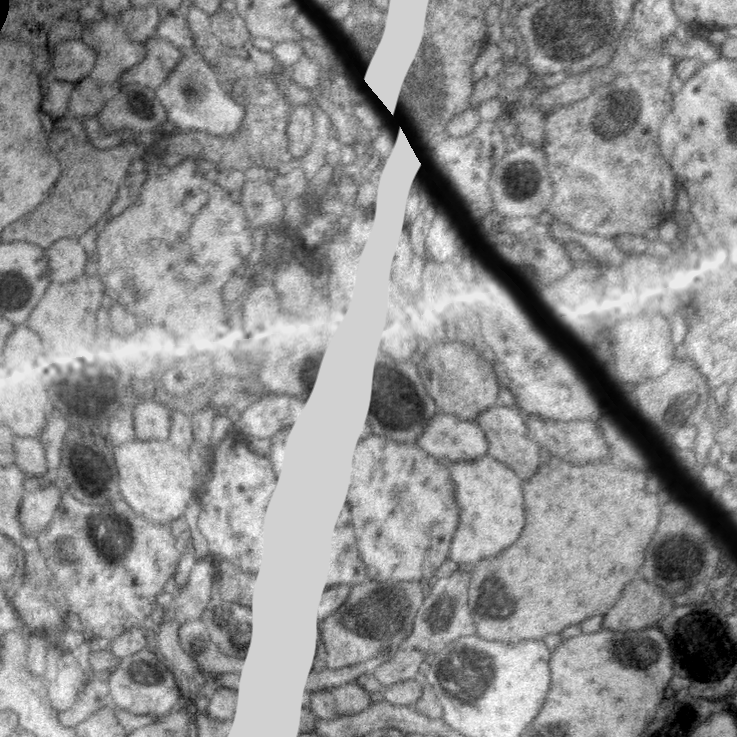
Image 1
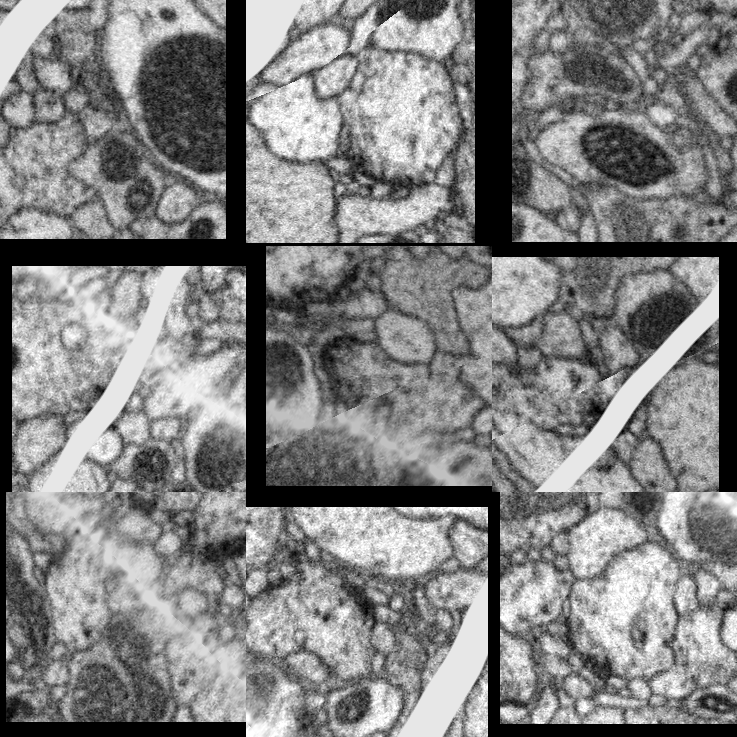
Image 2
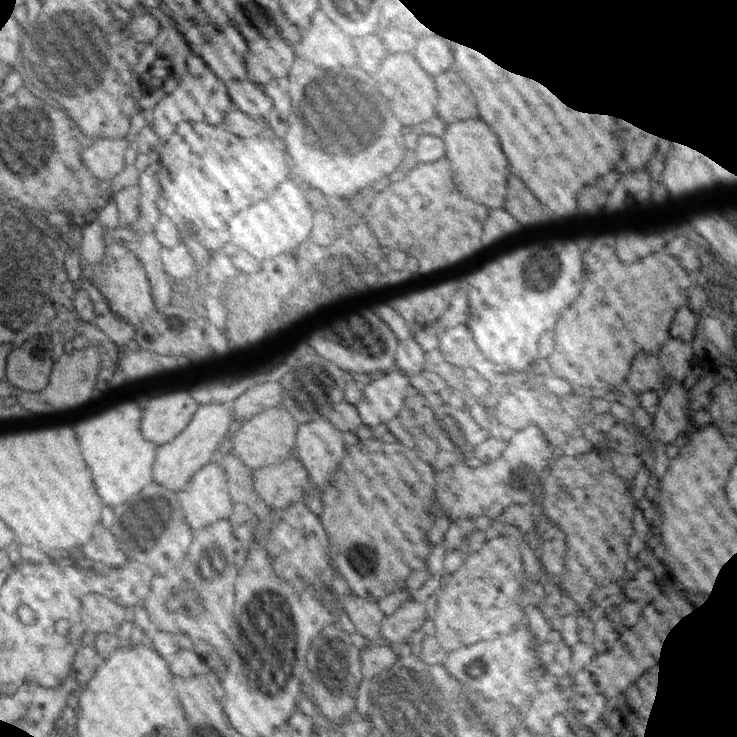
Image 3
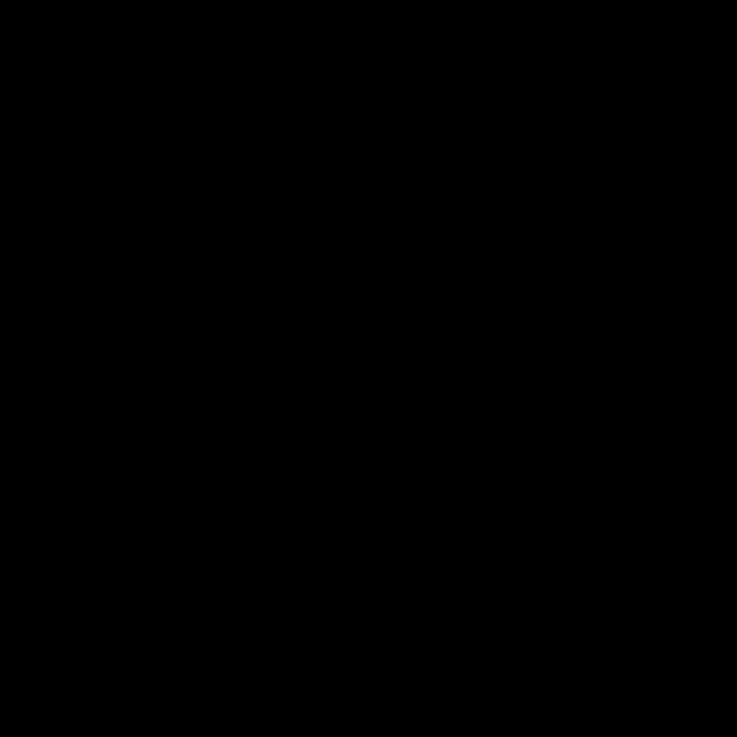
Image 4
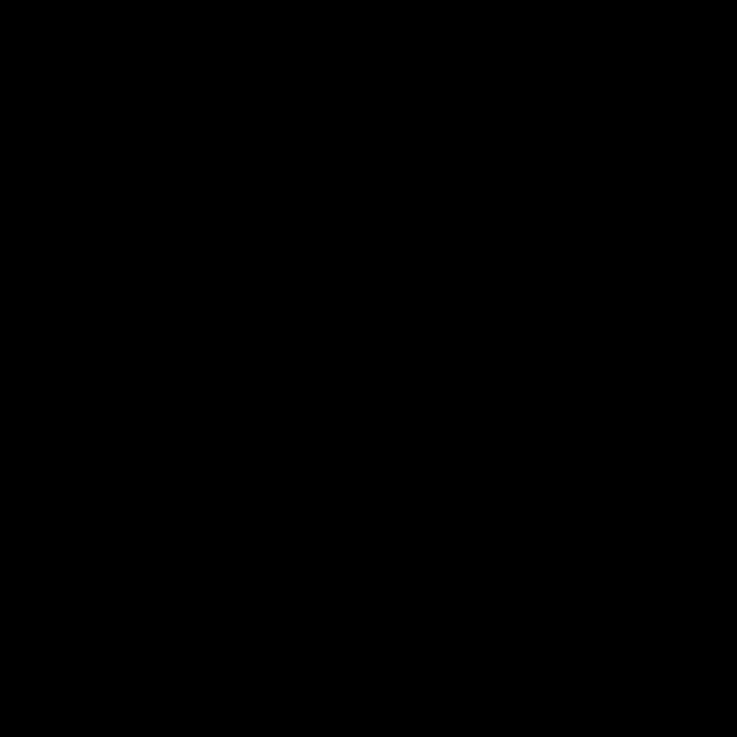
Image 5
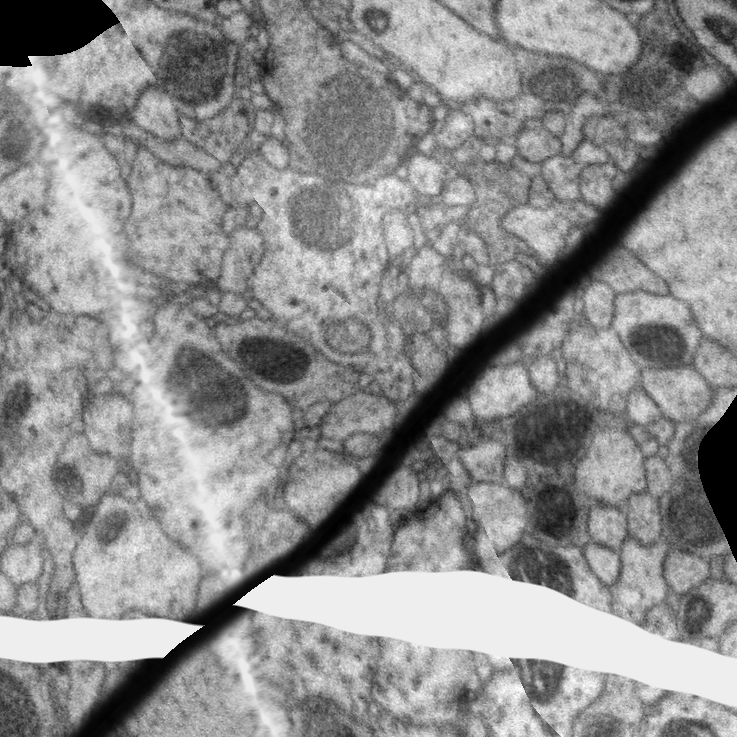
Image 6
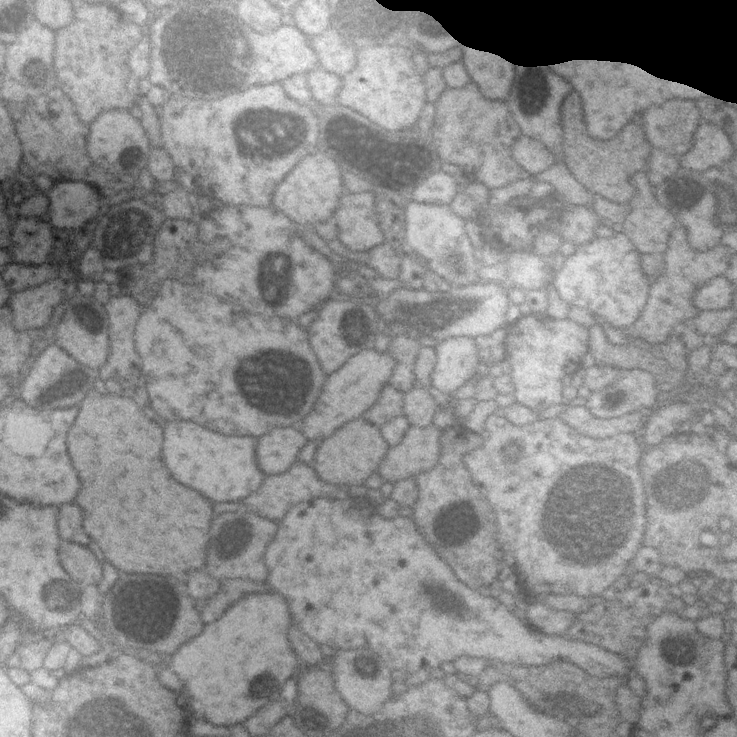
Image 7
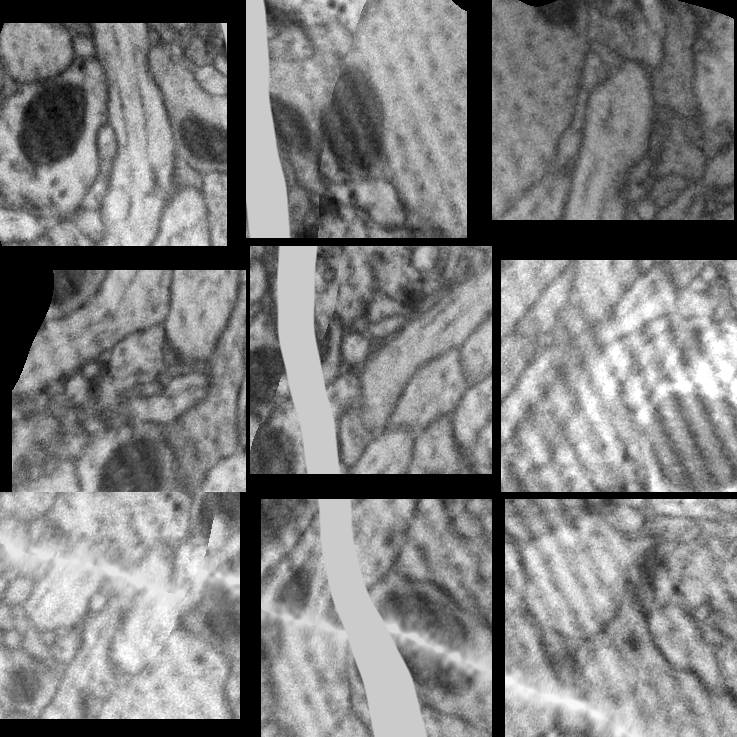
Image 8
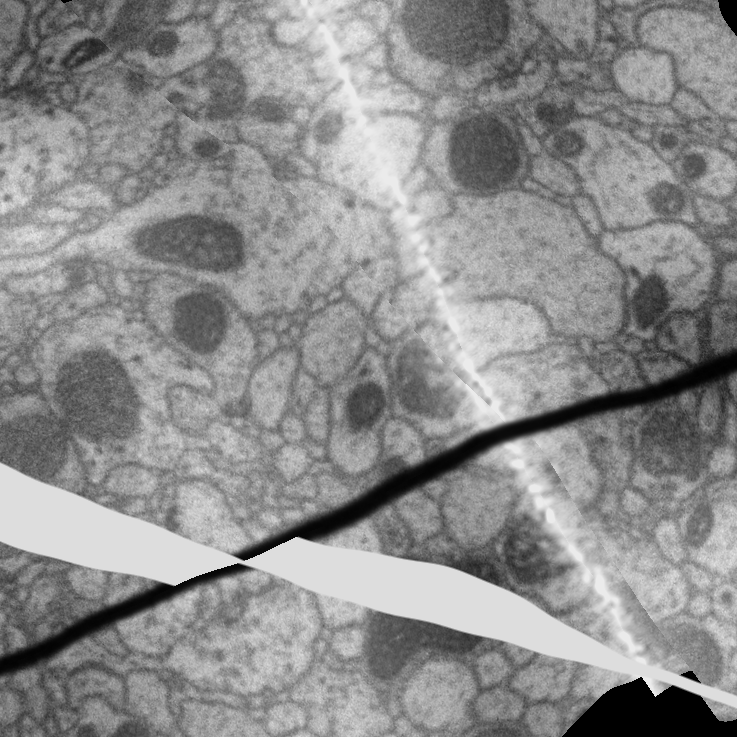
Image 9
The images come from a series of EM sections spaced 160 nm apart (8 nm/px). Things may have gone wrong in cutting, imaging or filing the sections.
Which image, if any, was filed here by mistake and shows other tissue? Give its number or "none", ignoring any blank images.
8

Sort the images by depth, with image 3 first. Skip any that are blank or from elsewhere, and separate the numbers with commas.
3, 2, 7, 9, 6, 1

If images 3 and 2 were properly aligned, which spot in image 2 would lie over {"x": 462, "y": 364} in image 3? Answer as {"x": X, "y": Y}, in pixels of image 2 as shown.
{"x": 200, "y": 329}

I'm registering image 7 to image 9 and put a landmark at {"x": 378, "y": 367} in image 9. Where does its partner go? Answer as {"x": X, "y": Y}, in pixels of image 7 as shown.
{"x": 323, "y": 402}

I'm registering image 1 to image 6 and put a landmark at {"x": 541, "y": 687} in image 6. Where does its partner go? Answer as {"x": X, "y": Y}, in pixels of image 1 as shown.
{"x": 114, "y": 567}

